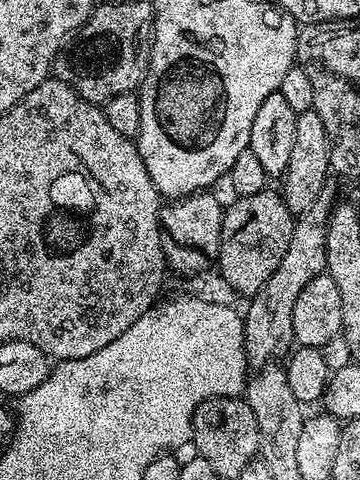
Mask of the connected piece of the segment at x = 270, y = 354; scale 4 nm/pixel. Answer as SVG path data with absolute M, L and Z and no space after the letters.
M328 184L320 192L317 200L295 217L292 240L288 240L288 252L284 252L276 272L272 272L272 276L268 276L266 283L249 299L250 307L244 310L242 327L246 360L251 367L271 365L275 360L285 359L291 353L295 345L292 332L292 307L296 304L296 296L300 296L304 284L308 284L308 280L325 271L324 240L330 211L335 205L333 185Z

